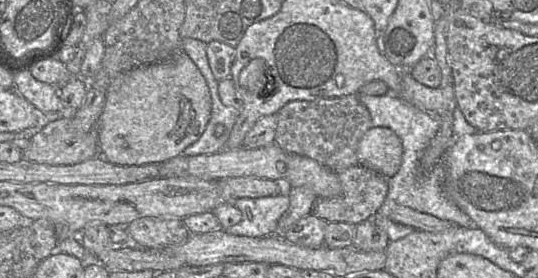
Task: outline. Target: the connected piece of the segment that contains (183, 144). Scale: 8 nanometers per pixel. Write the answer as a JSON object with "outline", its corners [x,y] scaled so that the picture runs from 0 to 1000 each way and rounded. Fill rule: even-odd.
{"outline":[[[342,180],[327,191],[316,216],[288,230],[247,245],[221,266],[203,306],[197,331],[197,367],[191,403],[180,442],[180,486],[184,514],[184,558],[201,583],[217,594],[268,594],[279,586],[301,586],[340,554],[342,536],[364,511],[383,464],[392,414],[390,324],[379,273],[368,241],[353,212]]]}

